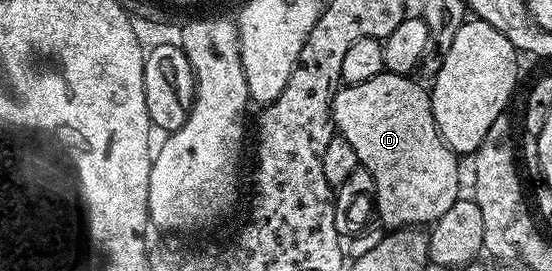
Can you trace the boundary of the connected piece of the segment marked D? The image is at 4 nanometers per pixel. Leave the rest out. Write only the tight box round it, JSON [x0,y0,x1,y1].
[333,73,462,228]

